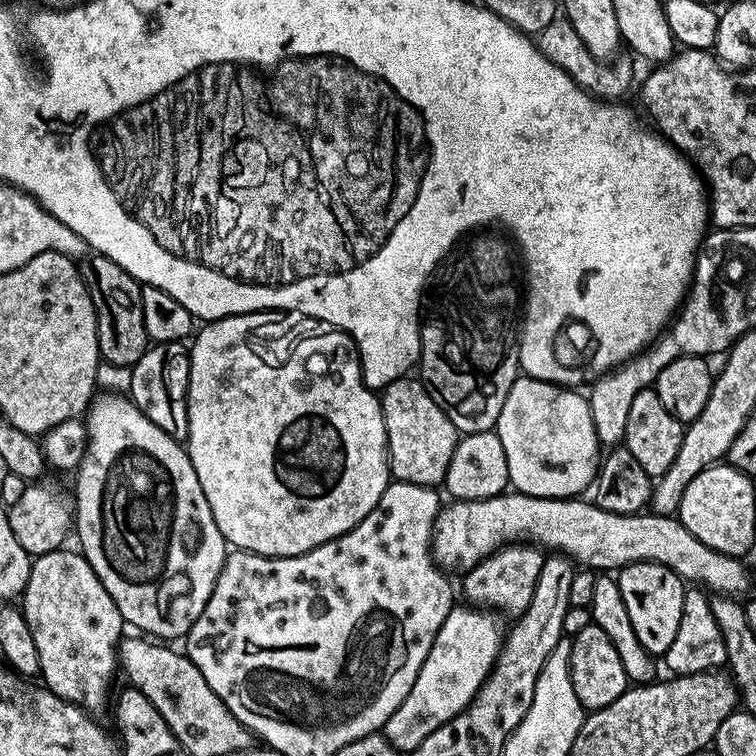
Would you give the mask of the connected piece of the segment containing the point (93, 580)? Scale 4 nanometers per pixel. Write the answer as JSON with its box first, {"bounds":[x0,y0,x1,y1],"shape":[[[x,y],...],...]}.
{"bounds":[22,547,126,714],"shape":[[[62,547],[33,559],[30,578],[22,593],[22,611],[26,626],[30,626],[34,646],[38,649],[39,679],[43,687],[50,689],[52,695],[62,698],[68,704],[76,704],[89,714],[98,714],[96,712],[110,704],[108,687],[112,679],[118,676],[118,649],[126,625],[118,606],[114,606],[114,598],[106,594],[106,586],[102,586],[98,574],[94,574],[83,552],[68,551],[67,547]]]}

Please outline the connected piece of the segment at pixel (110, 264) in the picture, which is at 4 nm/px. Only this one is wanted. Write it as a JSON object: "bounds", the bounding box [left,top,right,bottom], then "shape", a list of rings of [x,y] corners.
{"bounds":[79,254,150,369],"shape":[[[88,254],[79,261],[80,277],[86,282],[86,290],[94,302],[98,322],[98,346],[100,355],[116,368],[131,369],[150,347],[146,326],[142,318],[141,285],[133,276],[126,274],[110,258],[99,254]]]}

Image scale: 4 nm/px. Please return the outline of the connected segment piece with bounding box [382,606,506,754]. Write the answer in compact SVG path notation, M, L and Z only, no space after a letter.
M454 606L446 614L446 622L442 622L442 630L438 630L438 638L434 638L434 646L430 646L430 654L426 654L426 662L422 662L414 686L410 686L410 694L384 723L382 734L401 754L411 754L438 726L446 726L446 722L462 714L500 656L506 635L505 629L500 629L501 617L491 610L463 607Z

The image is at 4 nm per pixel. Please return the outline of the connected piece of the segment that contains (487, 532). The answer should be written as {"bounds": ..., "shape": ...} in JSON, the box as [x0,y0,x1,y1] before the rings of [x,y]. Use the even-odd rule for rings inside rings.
{"bounds":[432,490,752,598],"shape":[[[515,490],[485,500],[452,500],[445,503],[432,531],[432,557],[436,560],[436,567],[443,568],[445,573],[463,574],[492,552],[503,548],[505,544],[517,542],[527,542],[541,549],[563,554],[585,569],[599,570],[604,574],[625,568],[628,564],[654,562],[674,570],[674,574],[678,574],[681,580],[689,585],[699,586],[712,594],[733,598],[743,597],[743,592],[752,584],[751,578],[748,577],[748,568],[741,557],[727,556],[706,546],[706,542],[698,542],[698,538],[694,538],[694,534],[690,534],[690,530],[686,530],[686,526],[682,526],[682,522],[675,515],[659,516],[651,510],[635,514],[614,514],[602,510],[594,502],[588,501],[587,504],[584,498],[534,498]]]}

